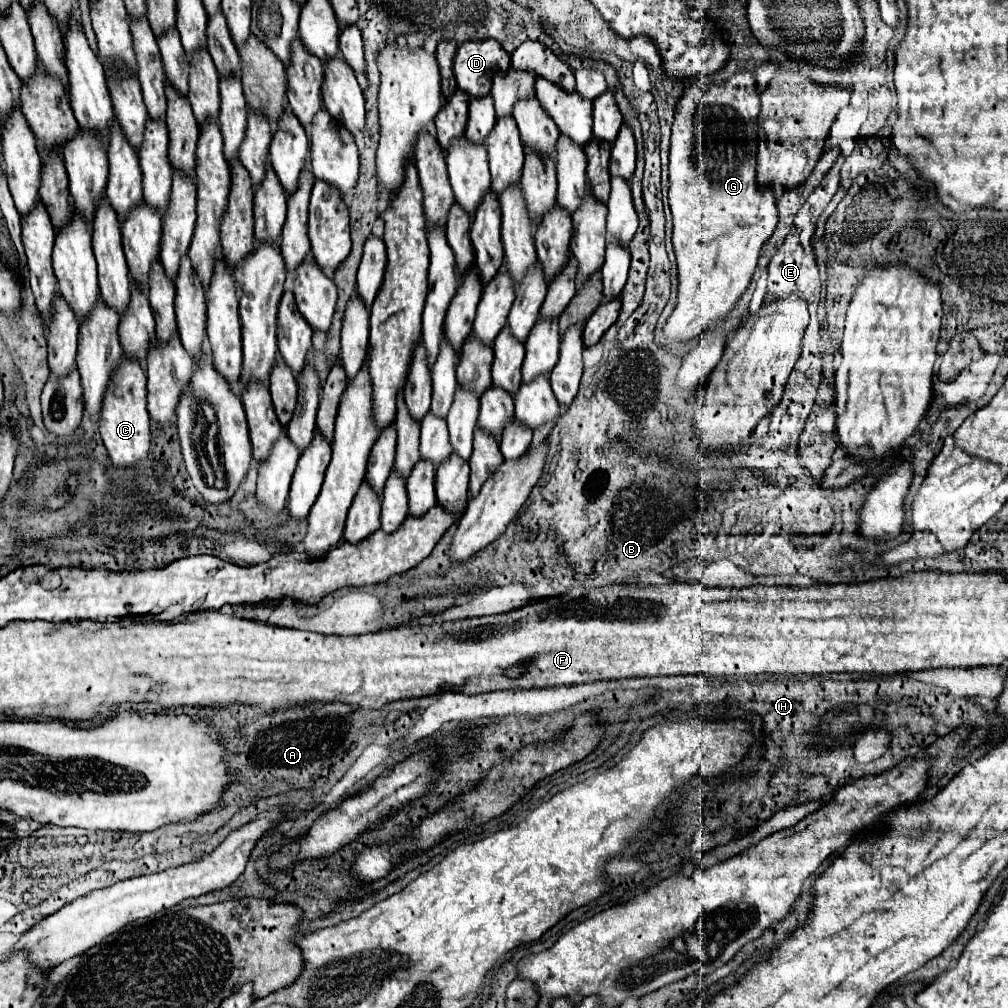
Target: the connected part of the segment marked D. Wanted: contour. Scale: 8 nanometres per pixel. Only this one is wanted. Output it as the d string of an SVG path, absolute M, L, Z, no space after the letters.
M496 40L466 42L458 48L454 58L458 90L466 92L470 98L488 96L492 78L498 72L508 72L508 68L510 54L506 54Z

